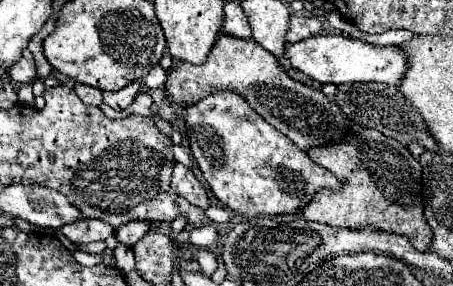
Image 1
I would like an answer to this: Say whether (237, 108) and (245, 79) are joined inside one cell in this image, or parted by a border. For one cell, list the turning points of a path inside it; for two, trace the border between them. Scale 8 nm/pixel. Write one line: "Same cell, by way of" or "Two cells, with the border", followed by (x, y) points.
Two cells, with the border (199, 101), (208, 97), (208, 95), (213, 95), (220, 91), (235, 91), (247, 100), (248, 105), (256, 113), (264, 116), (273, 125)

